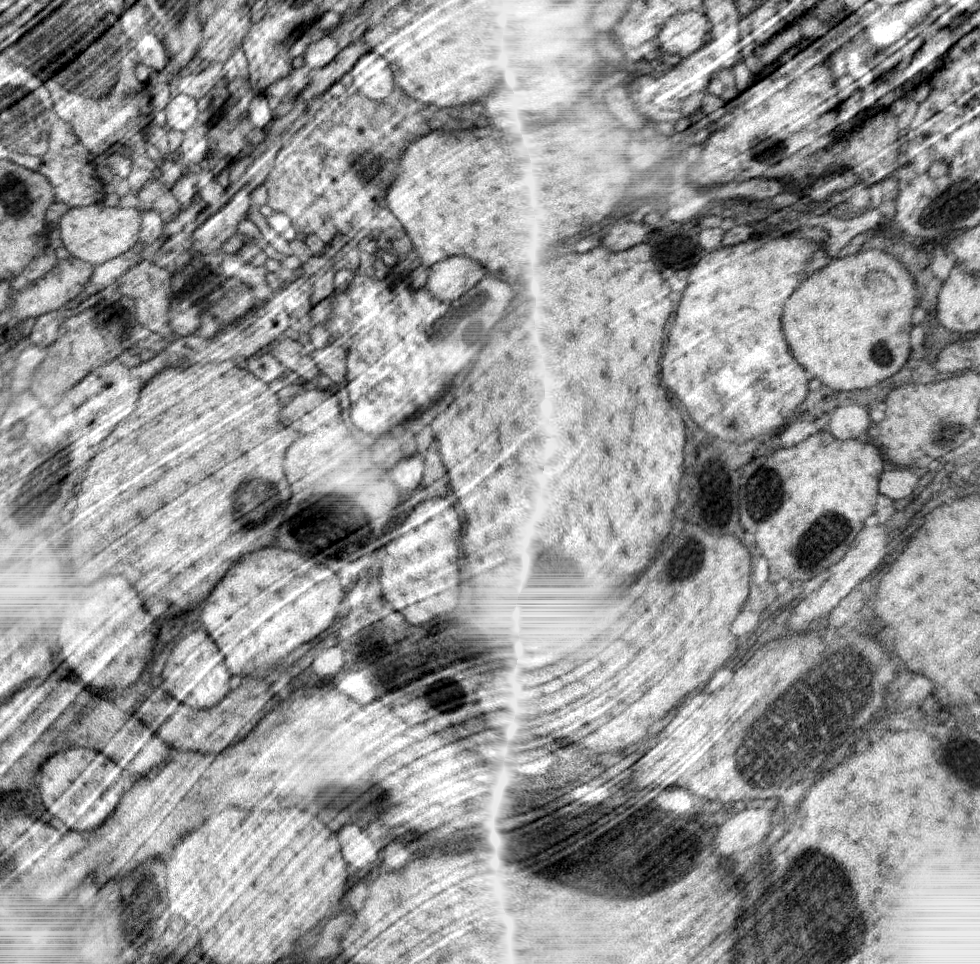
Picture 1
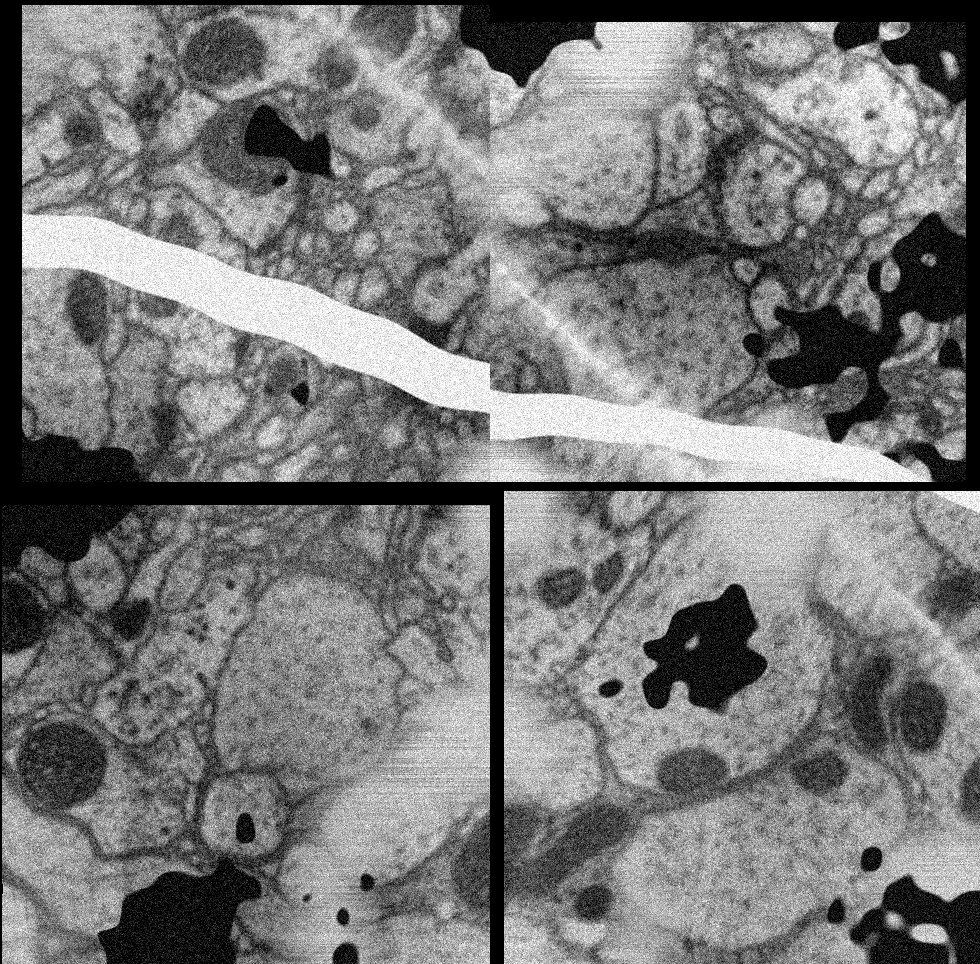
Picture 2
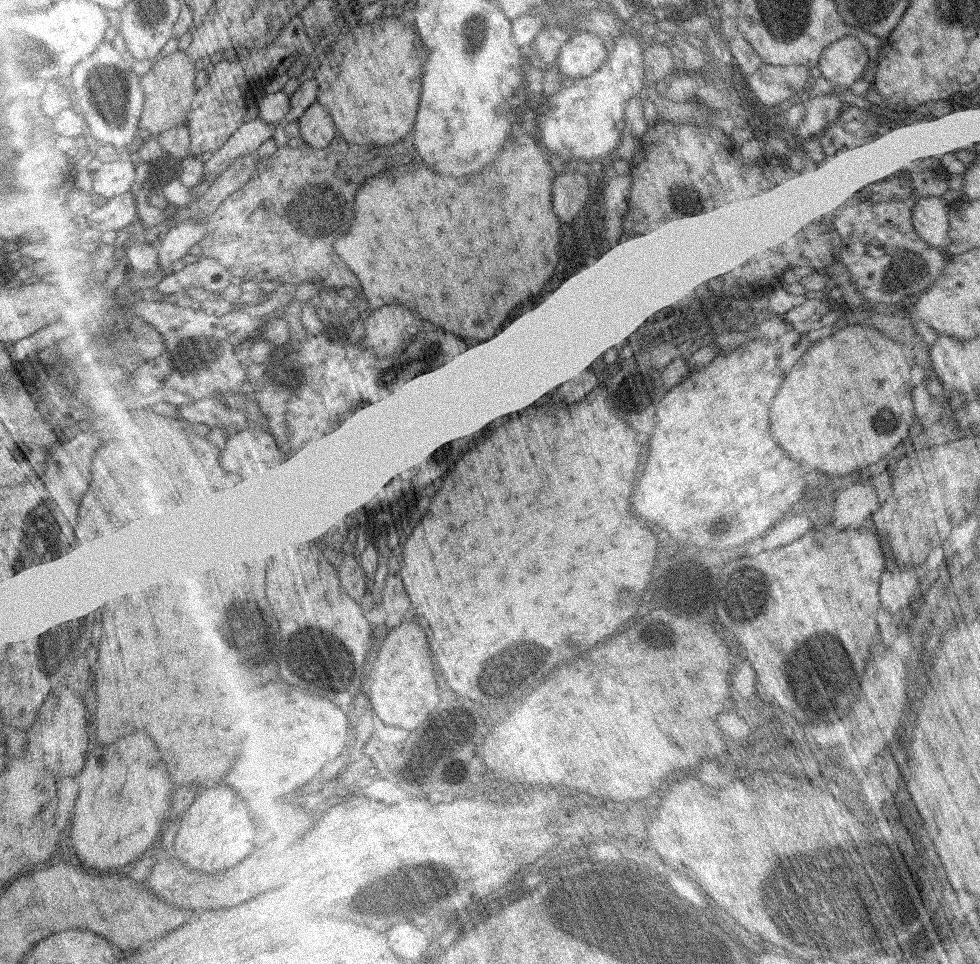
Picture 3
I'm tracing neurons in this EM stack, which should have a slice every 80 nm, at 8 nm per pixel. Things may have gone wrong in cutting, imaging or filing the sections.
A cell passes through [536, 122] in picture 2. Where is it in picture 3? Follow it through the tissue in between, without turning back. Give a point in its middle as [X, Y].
[370, 79]

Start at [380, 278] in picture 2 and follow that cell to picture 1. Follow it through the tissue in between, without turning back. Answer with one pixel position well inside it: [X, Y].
[214, 195]

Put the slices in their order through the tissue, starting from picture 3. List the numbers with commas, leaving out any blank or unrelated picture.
3, 1, 2

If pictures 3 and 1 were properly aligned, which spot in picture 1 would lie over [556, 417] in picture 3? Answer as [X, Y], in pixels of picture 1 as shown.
[591, 267]

